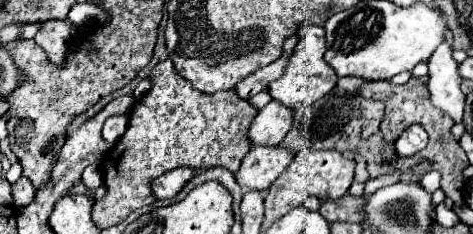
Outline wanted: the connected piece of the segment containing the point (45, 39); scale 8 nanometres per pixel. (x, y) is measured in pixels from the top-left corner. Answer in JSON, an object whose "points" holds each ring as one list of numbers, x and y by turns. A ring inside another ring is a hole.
{"points":[[46,20,41,23,38,34,34,36,34,40,46,50,46,54,50,56,50,60,54,64,64,62,66,48,72,42,70,28,72,28,72,24,68,20],[66,42,68,42,68,46,66,46]]}

